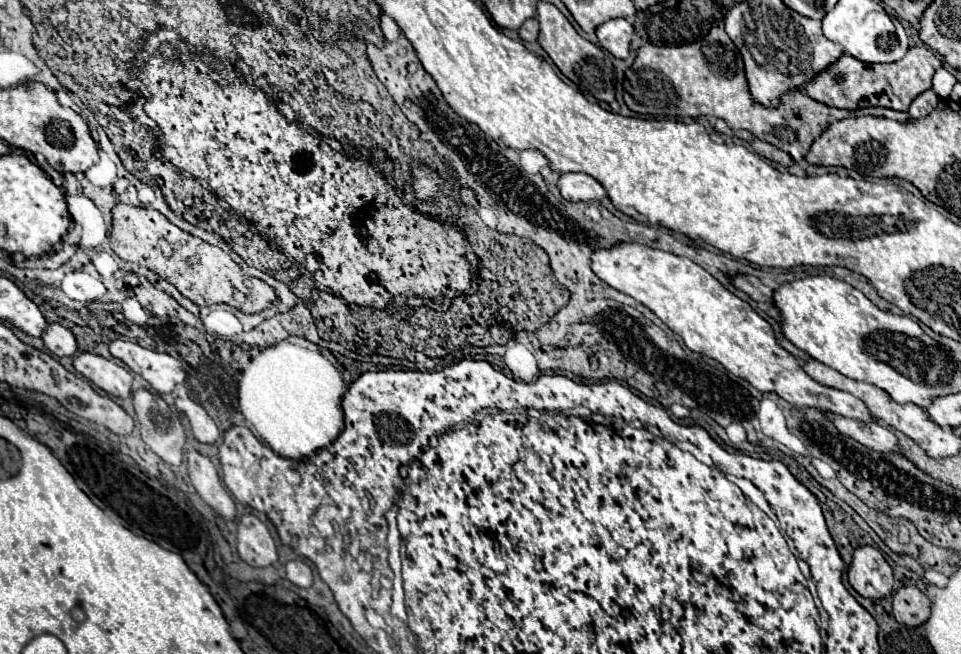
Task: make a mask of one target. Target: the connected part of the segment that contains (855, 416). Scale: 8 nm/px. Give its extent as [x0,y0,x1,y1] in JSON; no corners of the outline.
[592,244,874,424]

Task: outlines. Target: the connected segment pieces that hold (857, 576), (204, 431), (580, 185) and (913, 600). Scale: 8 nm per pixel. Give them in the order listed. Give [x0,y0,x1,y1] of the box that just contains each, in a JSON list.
[[848,546,892,598],[176,398,220,444],[558,174,606,202],[894,586,930,626]]

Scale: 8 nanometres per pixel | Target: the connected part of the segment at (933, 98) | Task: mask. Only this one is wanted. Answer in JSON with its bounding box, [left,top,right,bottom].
[908,90,940,118]

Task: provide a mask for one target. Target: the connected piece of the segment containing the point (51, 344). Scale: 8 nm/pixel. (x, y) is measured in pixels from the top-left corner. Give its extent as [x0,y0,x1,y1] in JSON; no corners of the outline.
[42,324,78,356]

